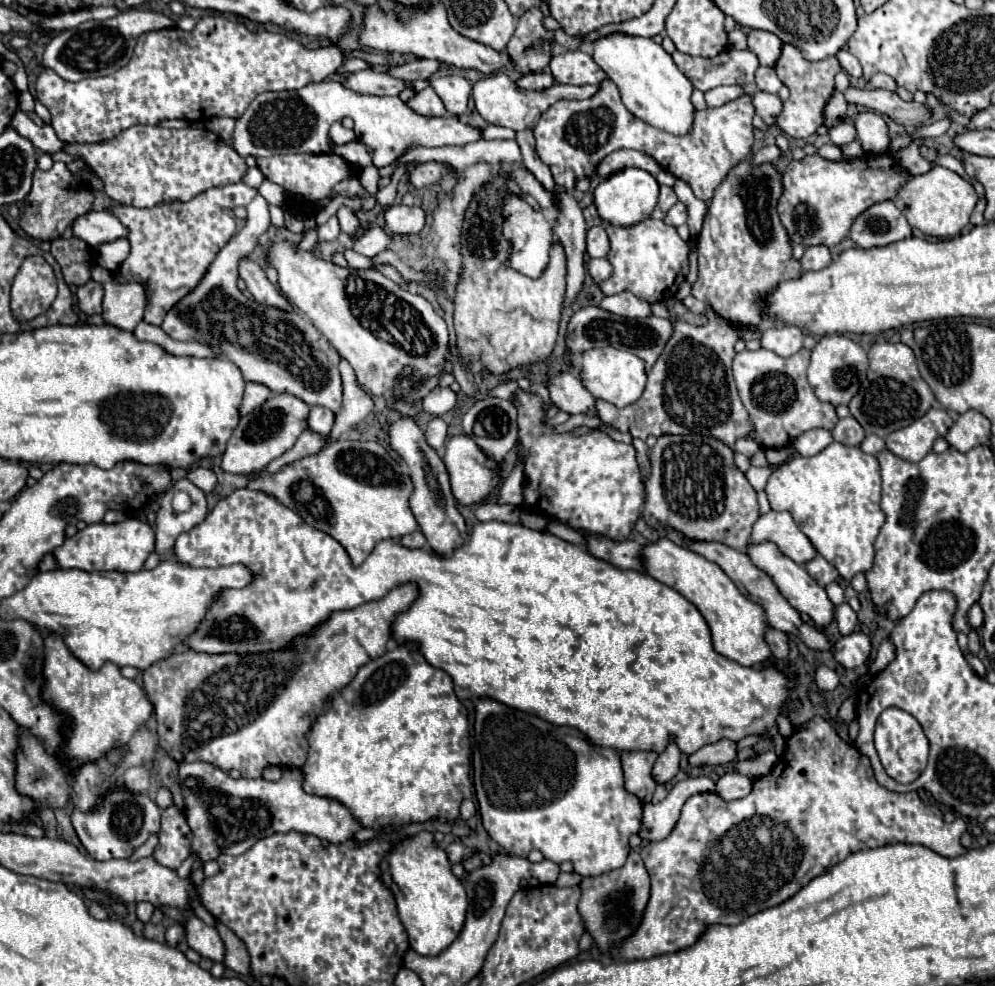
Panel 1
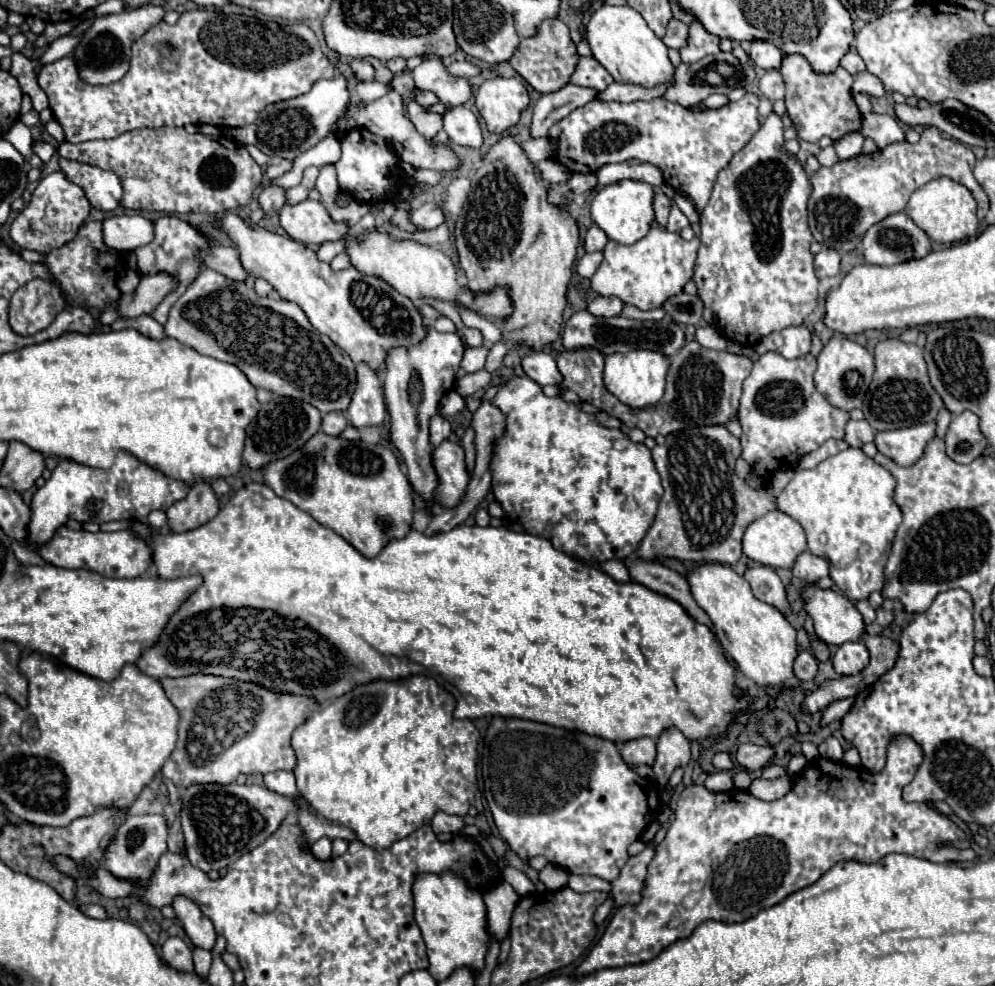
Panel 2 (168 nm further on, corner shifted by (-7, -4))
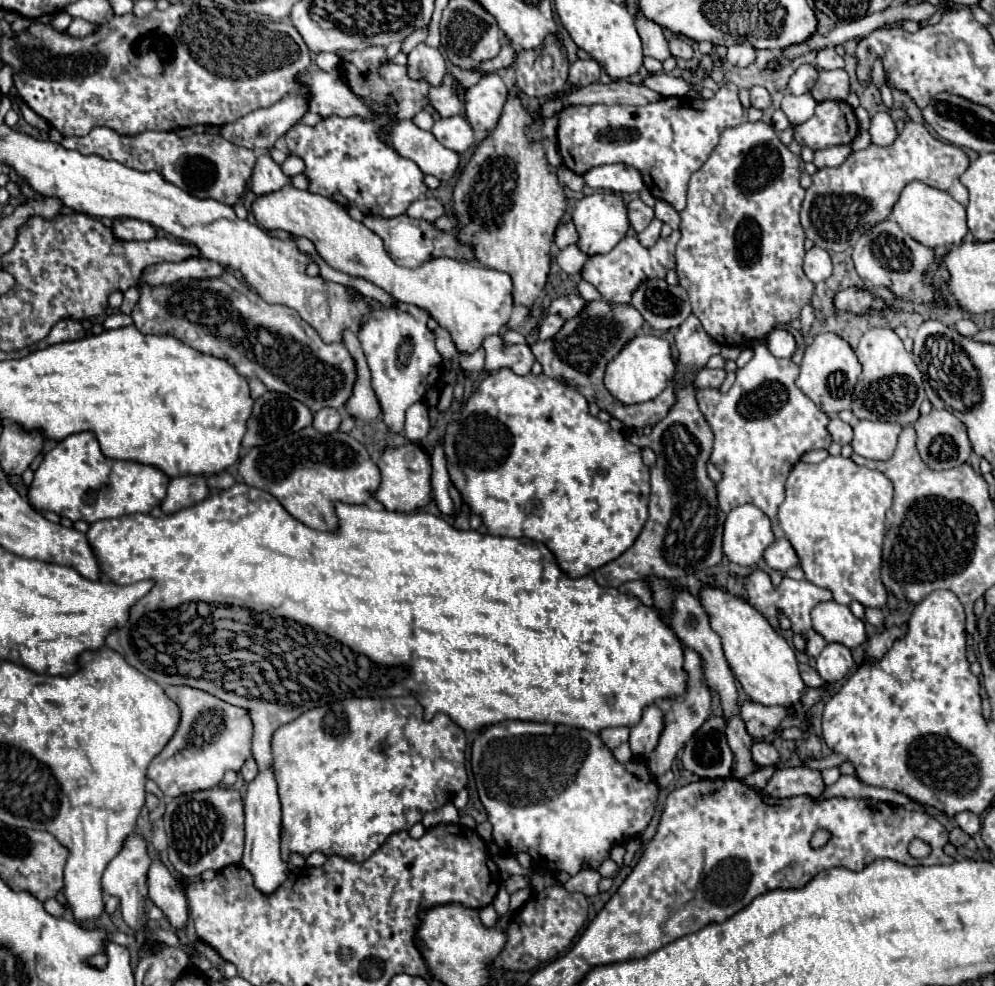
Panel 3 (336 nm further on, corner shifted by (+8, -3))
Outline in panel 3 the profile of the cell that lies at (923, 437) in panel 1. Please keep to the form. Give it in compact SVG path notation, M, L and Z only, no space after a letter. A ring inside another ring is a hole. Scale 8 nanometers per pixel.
M859 421L855 427L851 447L857 455L875 461L887 461L897 447L901 425L889 425L881 421Z

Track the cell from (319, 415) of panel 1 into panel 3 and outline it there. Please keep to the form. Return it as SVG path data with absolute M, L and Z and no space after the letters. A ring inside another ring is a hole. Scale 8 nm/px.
M321 409L321 411L317 411L313 415L313 427L319 433L333 433L333 431L337 431L339 423L341 423L341 417L339 417L337 409Z

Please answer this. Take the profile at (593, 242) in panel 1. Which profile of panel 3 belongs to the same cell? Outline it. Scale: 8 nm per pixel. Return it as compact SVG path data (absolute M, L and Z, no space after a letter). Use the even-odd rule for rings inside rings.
M573 221L561 223L561 225L557 227L557 233L555 233L555 245L557 245L559 249L565 249L565 247L575 245L575 243L579 243L579 233L577 233Z

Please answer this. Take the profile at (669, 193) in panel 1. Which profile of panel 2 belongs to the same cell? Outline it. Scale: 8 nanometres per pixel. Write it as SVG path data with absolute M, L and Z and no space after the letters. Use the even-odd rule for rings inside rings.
M656 192L654 194L654 220L660 226L666 226L668 212L670 212L670 198L664 192Z

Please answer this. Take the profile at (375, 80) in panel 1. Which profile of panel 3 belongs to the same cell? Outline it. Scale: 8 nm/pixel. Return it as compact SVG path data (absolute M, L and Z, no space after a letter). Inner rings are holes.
M449 73L439 87L431 87L427 91L427 99L429 99L429 105L433 105L441 117L457 115L463 105L463 95L453 91L453 79Z

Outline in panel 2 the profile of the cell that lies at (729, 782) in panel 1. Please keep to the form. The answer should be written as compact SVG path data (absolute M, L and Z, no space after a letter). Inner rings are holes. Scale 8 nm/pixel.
M786 774L782 778L776 780L754 780L752 786L748 788L748 792L760 800L778 800L784 798L784 794L788 794L788 790L792 790L792 776Z

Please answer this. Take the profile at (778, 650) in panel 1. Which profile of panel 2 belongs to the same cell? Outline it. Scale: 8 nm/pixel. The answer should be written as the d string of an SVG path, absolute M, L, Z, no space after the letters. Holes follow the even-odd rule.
M800 650L798 658L794 662L794 674L804 682L814 680L814 676L818 674L818 660L810 652L802 652Z

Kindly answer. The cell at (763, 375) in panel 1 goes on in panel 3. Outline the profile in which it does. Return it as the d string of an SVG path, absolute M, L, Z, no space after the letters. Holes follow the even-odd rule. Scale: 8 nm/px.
M757 345L753 347L751 361L737 371L737 379L729 393L723 395L719 391L707 389L697 393L699 409L705 413L705 419L709 421L715 435L711 463L715 463L723 473L723 479L717 483L721 509L729 513L739 505L751 503L773 521L773 529L779 527L779 523L775 521L777 507L785 497L785 479L789 469L801 459L803 453L813 449L829 449L831 445L831 435L827 431L831 419L795 385L797 375L799 365L795 365L791 359L777 359L769 353L769 349L765 349L765 345Z

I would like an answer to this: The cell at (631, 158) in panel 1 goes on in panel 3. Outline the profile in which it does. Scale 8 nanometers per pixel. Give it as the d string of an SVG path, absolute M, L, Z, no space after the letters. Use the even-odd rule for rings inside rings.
M621 163L593 167L583 175L583 179L593 189L609 189L613 193L639 193L645 189L641 173Z

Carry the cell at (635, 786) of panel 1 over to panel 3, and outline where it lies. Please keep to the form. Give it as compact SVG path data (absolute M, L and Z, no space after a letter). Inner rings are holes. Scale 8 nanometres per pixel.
M609 727L609 729L603 729L599 733L599 737L603 739L603 743L613 751L615 747L619 747L621 743L627 743L629 741L629 727Z

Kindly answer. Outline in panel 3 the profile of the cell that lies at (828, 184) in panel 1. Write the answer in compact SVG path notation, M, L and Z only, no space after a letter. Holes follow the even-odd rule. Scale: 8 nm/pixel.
M907 121L903 133L891 145L879 147L871 143L863 151L853 151L839 167L817 169L801 205L801 227L817 247L847 251L857 243L861 233L889 217L901 189L909 181L919 179L931 187L941 187L955 201L967 205L969 193L959 181L959 175L967 167L969 157L961 147L933 137L925 125Z

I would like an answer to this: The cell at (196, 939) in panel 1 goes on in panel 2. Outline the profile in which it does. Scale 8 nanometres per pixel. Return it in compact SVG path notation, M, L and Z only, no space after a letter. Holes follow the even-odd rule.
M176 896L172 902L172 908L174 908L178 920L182 922L192 944L198 948L204 948L204 950L212 950L212 946L216 942L216 932L214 932L210 918L204 916L202 910L186 896Z

